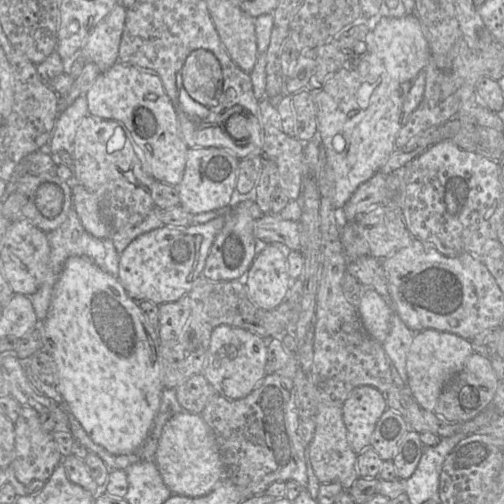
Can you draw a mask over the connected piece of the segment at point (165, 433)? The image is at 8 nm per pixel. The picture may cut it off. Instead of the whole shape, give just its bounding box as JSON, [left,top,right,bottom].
[155,410,226,496]

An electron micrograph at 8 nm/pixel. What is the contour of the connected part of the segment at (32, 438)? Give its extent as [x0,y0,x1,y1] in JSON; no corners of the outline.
[11,406,63,486]

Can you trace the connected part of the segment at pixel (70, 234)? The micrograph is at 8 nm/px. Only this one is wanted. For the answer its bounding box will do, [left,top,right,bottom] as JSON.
[28,207,120,322]

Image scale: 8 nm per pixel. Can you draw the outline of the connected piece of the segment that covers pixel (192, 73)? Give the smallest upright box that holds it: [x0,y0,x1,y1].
[181,50,223,108]

